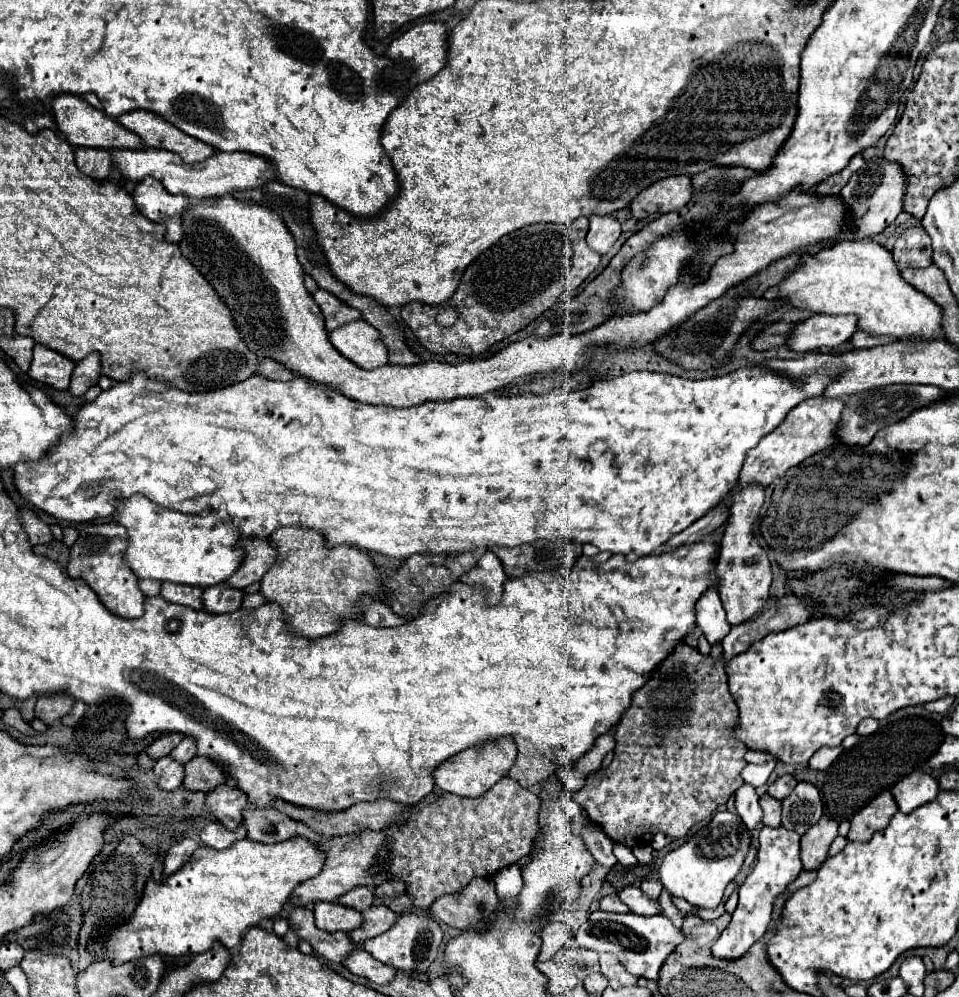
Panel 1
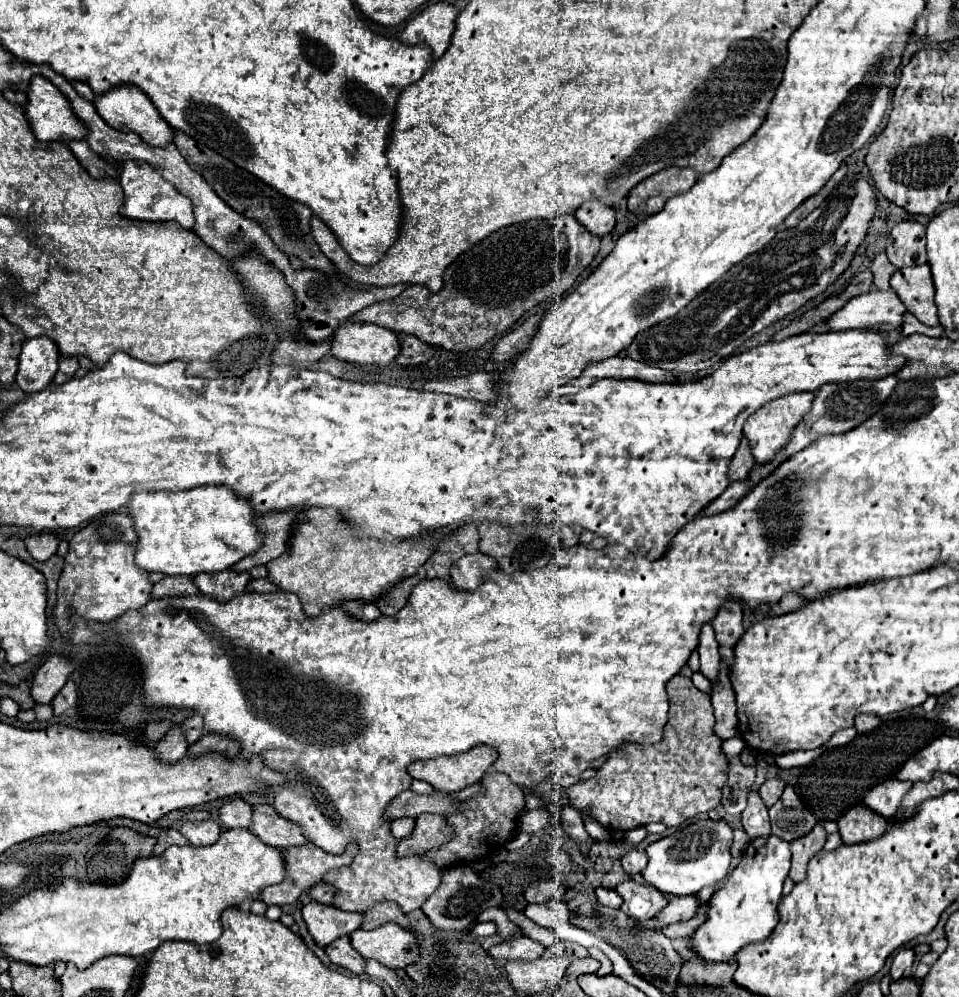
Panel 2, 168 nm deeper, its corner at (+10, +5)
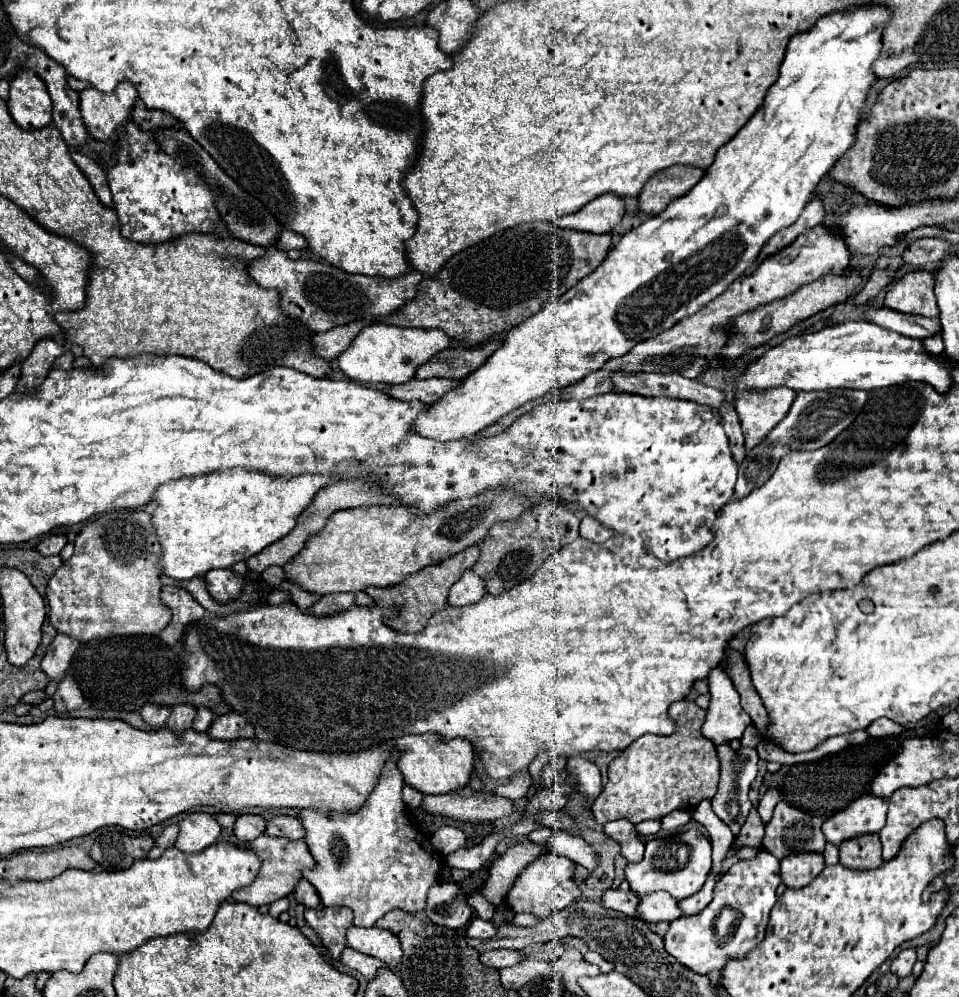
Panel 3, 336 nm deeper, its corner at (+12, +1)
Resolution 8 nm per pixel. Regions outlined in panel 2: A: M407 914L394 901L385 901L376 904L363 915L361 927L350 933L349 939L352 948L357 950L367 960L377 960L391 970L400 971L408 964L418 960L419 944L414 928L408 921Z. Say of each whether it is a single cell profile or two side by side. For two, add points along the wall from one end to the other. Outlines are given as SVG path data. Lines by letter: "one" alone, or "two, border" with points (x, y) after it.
A: two, border (361, 928), (371, 929), (386, 922), (395, 922), (413, 932)

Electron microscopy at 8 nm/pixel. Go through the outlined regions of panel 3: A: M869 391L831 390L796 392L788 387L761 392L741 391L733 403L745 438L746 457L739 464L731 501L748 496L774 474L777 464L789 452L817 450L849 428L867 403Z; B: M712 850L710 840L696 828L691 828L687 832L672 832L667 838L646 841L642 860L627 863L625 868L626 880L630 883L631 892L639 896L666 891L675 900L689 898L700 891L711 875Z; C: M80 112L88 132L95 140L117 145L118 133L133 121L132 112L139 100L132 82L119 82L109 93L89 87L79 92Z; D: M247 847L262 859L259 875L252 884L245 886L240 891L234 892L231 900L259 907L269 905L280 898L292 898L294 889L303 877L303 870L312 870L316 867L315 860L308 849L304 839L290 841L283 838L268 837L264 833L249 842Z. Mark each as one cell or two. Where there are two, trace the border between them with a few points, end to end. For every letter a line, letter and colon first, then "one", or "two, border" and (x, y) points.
A: two, border (797, 393), (783, 418), (757, 444), (747, 451)
B: one
C: one
D: one

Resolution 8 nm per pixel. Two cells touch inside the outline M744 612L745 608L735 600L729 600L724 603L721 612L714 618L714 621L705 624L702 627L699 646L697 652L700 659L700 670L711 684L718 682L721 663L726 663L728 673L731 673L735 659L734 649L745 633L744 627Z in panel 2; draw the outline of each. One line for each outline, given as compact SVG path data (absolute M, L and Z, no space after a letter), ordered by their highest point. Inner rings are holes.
M735 600L724 603L721 612L714 618L711 626L719 645L721 661L726 663L728 673L731 673L735 659L734 649L745 633L745 608Z
M711 623L702 627L699 646L697 652L700 659L700 670L711 684L718 682L721 667L721 654L719 645L715 638L715 632Z

